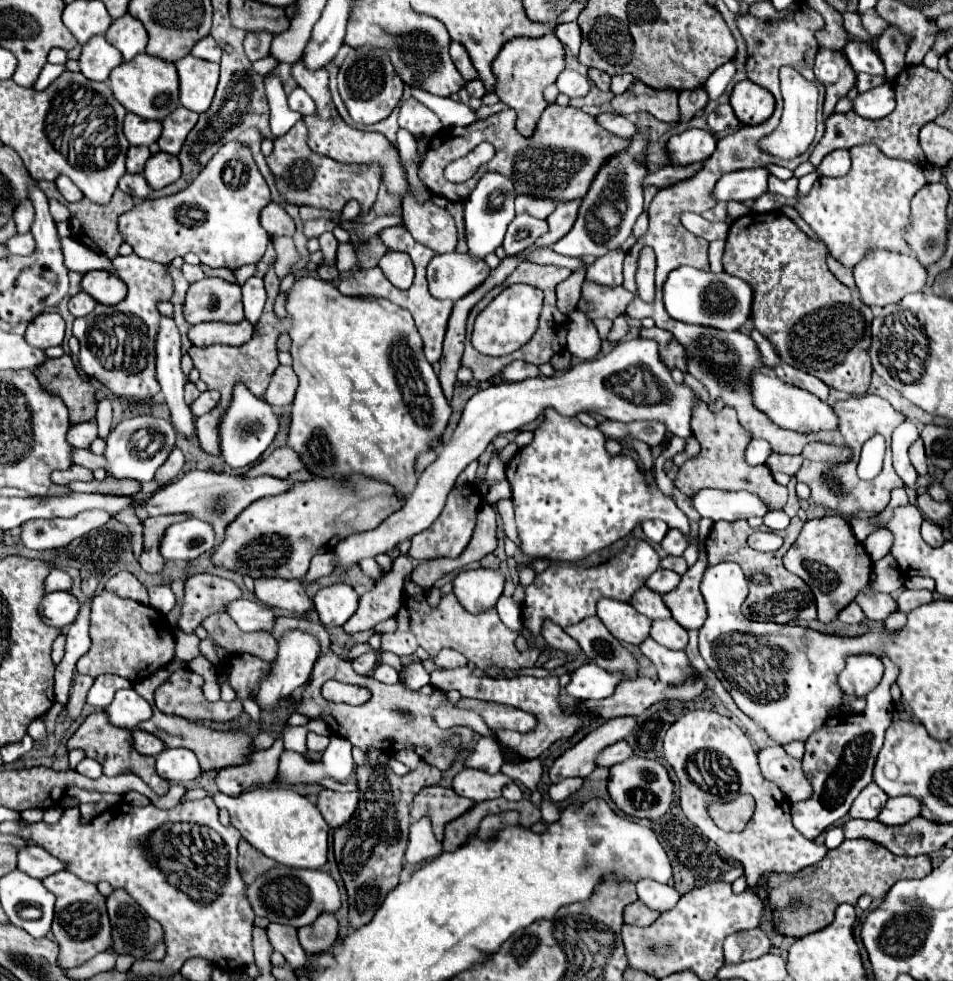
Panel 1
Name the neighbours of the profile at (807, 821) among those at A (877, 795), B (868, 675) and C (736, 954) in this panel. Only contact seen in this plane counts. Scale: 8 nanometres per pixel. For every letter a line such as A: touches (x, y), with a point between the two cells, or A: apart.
A: touches (858, 795)
B: touches (881, 676)
C: apart

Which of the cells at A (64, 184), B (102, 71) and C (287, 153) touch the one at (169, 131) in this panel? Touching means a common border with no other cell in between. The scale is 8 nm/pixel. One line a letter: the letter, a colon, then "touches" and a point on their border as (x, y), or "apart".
A: apart
B: apart
C: apart

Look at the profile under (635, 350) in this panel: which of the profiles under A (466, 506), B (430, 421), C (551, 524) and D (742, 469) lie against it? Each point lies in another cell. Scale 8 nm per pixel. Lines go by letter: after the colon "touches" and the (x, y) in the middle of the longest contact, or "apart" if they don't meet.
A: touches (437, 518)
B: touches (414, 487)
C: touches (558, 413)
D: touches (692, 417)

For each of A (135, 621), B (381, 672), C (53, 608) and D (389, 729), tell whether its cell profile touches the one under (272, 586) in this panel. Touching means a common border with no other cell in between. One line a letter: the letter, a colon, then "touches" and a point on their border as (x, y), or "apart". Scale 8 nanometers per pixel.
A: apart
B: apart
C: apart
D: touches (298, 615)

